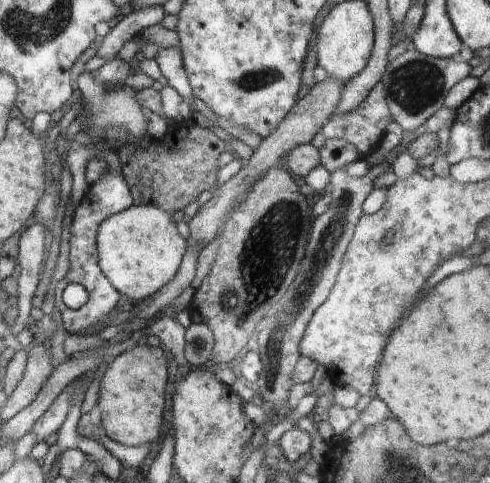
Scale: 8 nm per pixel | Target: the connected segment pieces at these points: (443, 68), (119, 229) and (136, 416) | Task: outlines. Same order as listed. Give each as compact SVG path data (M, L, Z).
M409 49L389 62L381 79L389 116L402 131L423 130L426 121L443 108L450 89L470 75L473 68L464 60L430 57Z
M156 204L133 205L104 221L97 235L100 268L122 295L142 302L154 297L175 278L187 242L178 234L174 222Z
M136 344L105 366L101 375L103 379L97 406L102 417L103 437L128 447L150 444L156 440L162 428L162 412L166 404L166 360L162 349Z

